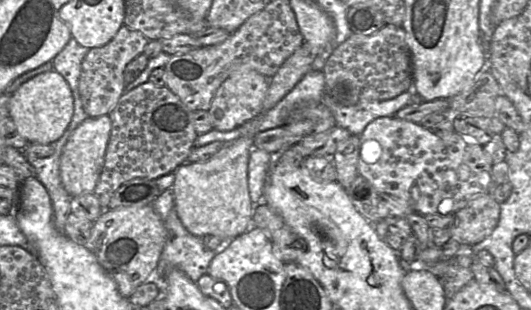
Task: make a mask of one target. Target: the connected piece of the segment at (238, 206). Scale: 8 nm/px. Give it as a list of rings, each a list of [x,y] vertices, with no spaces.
[[[243,136],[223,147],[205,162],[185,162],[175,171],[172,186],[177,215],[193,235],[215,235],[235,239],[255,228],[252,223],[255,204],[248,191],[248,161],[254,148],[253,138]]]

